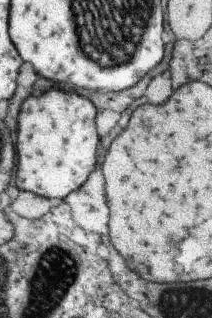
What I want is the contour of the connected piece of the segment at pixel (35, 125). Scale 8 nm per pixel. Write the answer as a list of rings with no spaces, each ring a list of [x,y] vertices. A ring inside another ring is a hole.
[[[56,86],[40,96],[30,95],[26,98],[21,105],[17,123],[19,134],[17,151],[20,156],[20,164],[16,170],[17,187],[21,191],[32,191],[37,195],[59,201],[64,201],[73,190],[80,188],[86,182],[90,172],[99,166],[97,156],[101,138],[95,121],[97,111],[92,101],[85,96]]]

